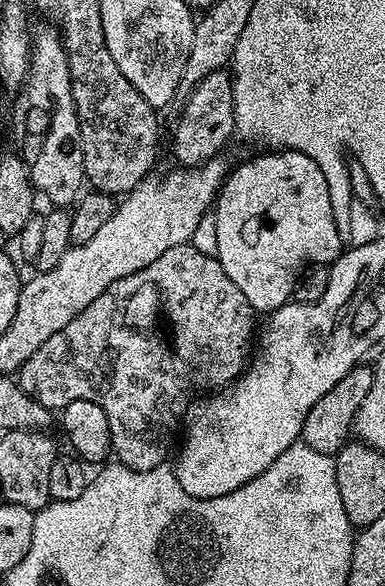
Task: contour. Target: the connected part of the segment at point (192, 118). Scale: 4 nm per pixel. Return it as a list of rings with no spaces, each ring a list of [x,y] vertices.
[[[228,70],[212,71],[210,75],[197,85],[190,96],[185,99],[183,114],[180,115],[173,133],[173,153],[180,166],[195,168],[203,165],[211,158],[220,154],[219,150],[234,134],[235,130],[235,105],[232,103],[232,76]]]

